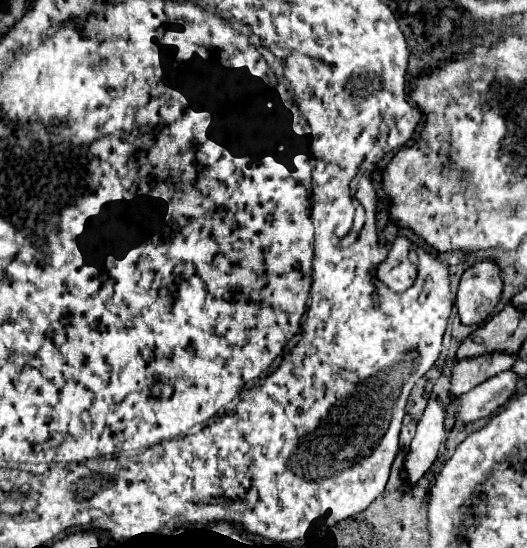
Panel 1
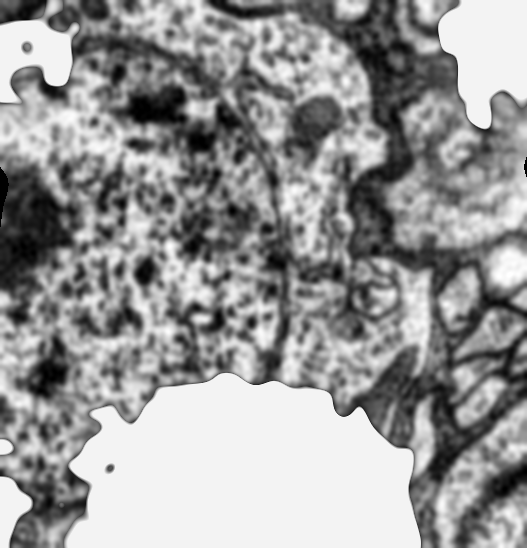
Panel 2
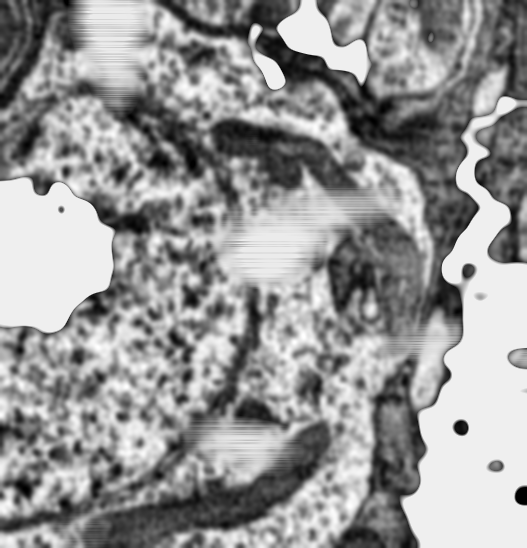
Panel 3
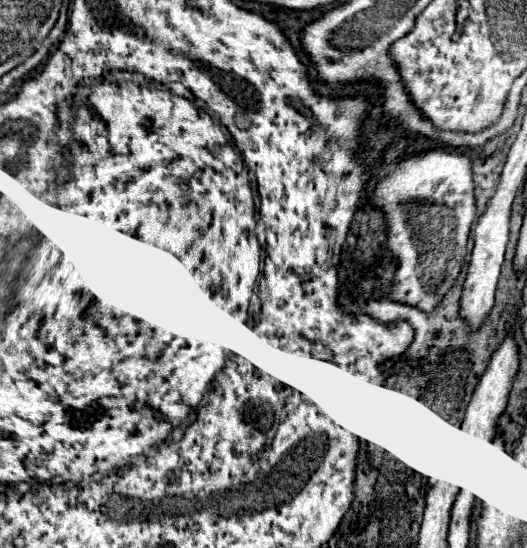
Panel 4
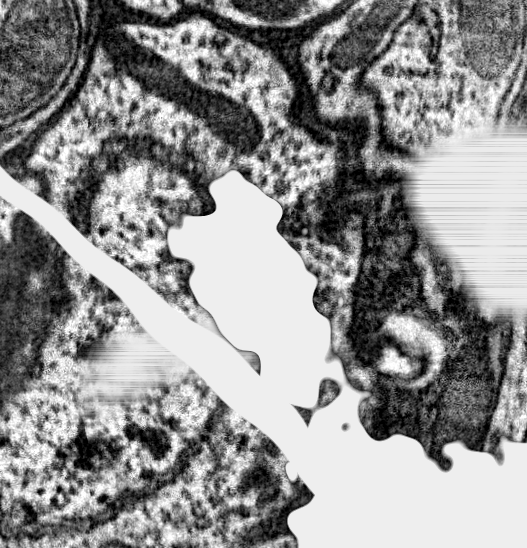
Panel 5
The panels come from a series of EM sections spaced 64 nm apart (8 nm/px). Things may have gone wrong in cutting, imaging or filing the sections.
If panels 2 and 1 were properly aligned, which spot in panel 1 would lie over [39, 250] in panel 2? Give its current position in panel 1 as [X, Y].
[68, 201]

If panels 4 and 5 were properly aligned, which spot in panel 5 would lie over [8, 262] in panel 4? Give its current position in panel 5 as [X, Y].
[6, 311]

